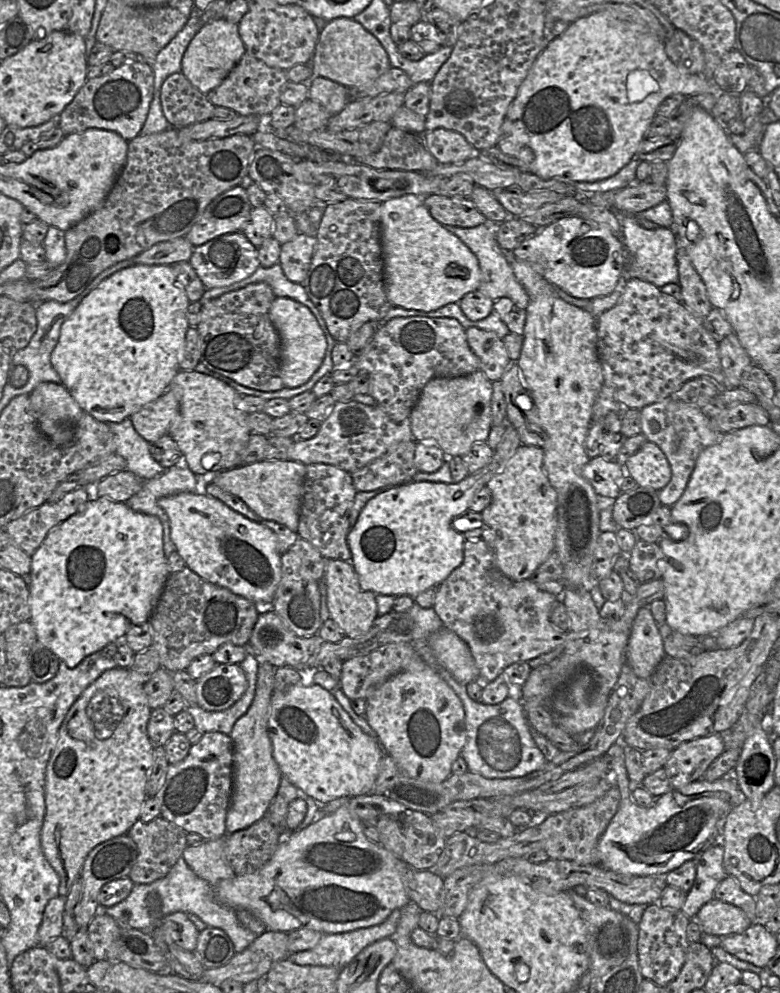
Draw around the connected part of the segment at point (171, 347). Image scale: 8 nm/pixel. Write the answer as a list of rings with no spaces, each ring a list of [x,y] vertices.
[[[134,264],[112,274],[86,295],[61,325],[59,340],[50,358],[51,364],[60,376],[62,384],[67,388],[81,409],[100,422],[120,423],[125,418],[129,418],[132,414],[139,411],[143,406],[158,399],[170,387],[172,380],[180,370],[186,333],[189,327],[187,320],[189,304],[190,300],[181,284],[177,281],[175,271],[171,265]]]

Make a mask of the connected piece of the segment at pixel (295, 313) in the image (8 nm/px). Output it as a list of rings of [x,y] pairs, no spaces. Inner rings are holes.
[[[276,297],[269,316],[280,337],[280,376],[284,387],[296,388],[305,384],[321,366],[327,341],[317,319],[305,305],[287,297]]]

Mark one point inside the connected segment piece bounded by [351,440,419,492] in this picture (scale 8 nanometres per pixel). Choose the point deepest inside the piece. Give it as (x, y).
(395, 467)

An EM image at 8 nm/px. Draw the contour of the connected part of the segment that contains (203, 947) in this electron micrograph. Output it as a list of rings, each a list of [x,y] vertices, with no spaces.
[[[212,927],[200,932],[194,952],[205,969],[216,969],[226,965],[236,953],[229,936],[223,930]]]

